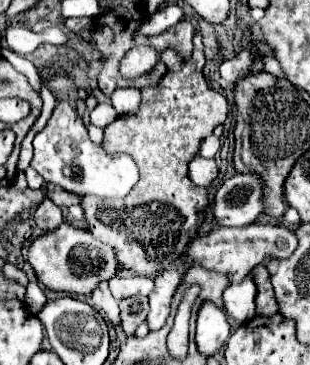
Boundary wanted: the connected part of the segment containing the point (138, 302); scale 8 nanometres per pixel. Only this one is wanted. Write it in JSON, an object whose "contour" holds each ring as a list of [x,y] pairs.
{"contour":[[[131,296],[131,298],[125,298],[119,302],[119,308],[121,308],[121,328],[125,330],[127,336],[133,336],[137,326],[141,324],[141,318],[147,316],[149,312],[149,298],[147,296]]]}

